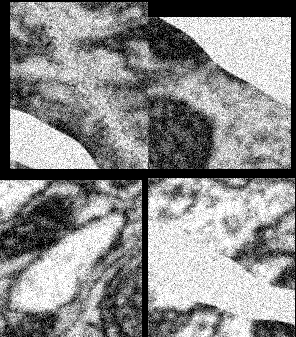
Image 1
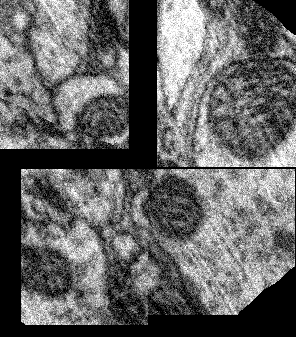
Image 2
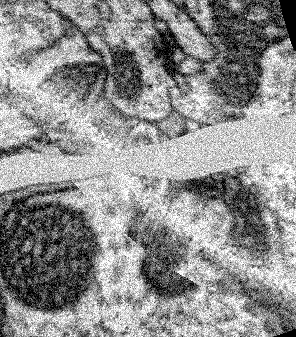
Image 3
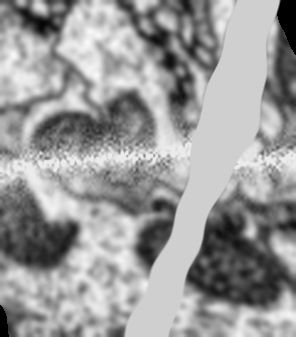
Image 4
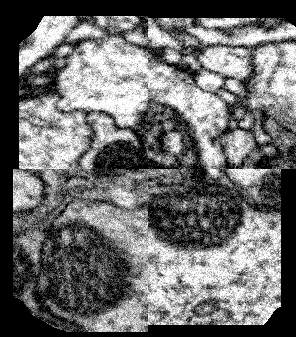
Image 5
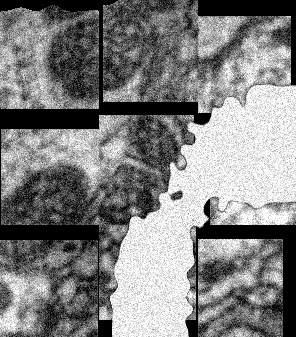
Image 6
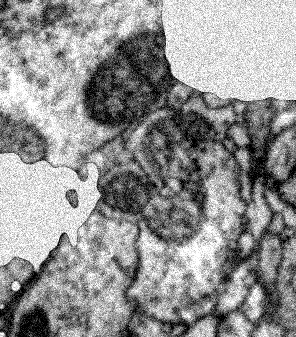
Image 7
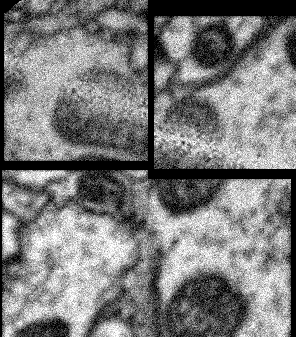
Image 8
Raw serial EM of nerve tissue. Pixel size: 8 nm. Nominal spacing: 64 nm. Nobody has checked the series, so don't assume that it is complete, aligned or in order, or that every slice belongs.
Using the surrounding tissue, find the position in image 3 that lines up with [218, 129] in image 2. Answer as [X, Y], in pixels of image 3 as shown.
[86, 220]

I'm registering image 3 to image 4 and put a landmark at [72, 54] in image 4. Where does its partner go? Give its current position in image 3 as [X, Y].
[68, 9]

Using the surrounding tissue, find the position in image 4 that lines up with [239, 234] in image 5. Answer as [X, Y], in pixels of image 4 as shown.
[266, 307]

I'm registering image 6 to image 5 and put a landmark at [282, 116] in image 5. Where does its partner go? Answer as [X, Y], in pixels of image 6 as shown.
[75, 320]

